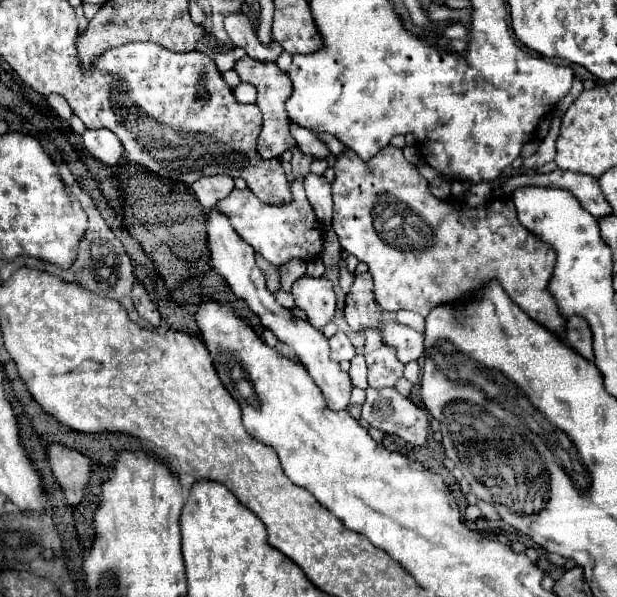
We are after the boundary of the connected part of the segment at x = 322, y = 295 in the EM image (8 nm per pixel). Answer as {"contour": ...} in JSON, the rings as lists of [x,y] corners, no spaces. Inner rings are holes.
{"contour":[[[305,275],[299,281],[295,281],[291,293],[295,297],[297,309],[305,313],[307,321],[315,329],[323,331],[323,327],[331,323],[335,315],[335,291],[333,283],[327,277],[311,279]]]}

